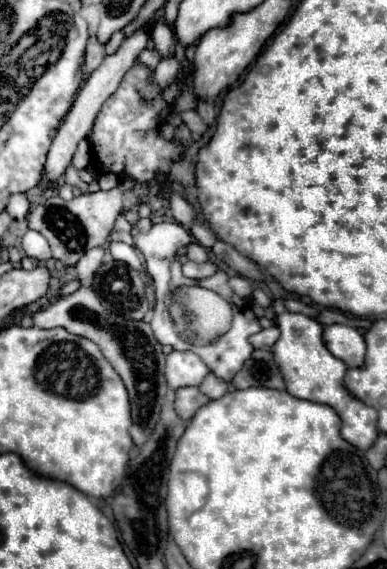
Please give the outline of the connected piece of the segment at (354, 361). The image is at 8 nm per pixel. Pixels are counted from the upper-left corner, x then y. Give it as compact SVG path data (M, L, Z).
M332 324L324 328L322 334L326 348L340 358L348 368L362 366L362 358L366 354L366 342L362 342L362 334L344 324Z

